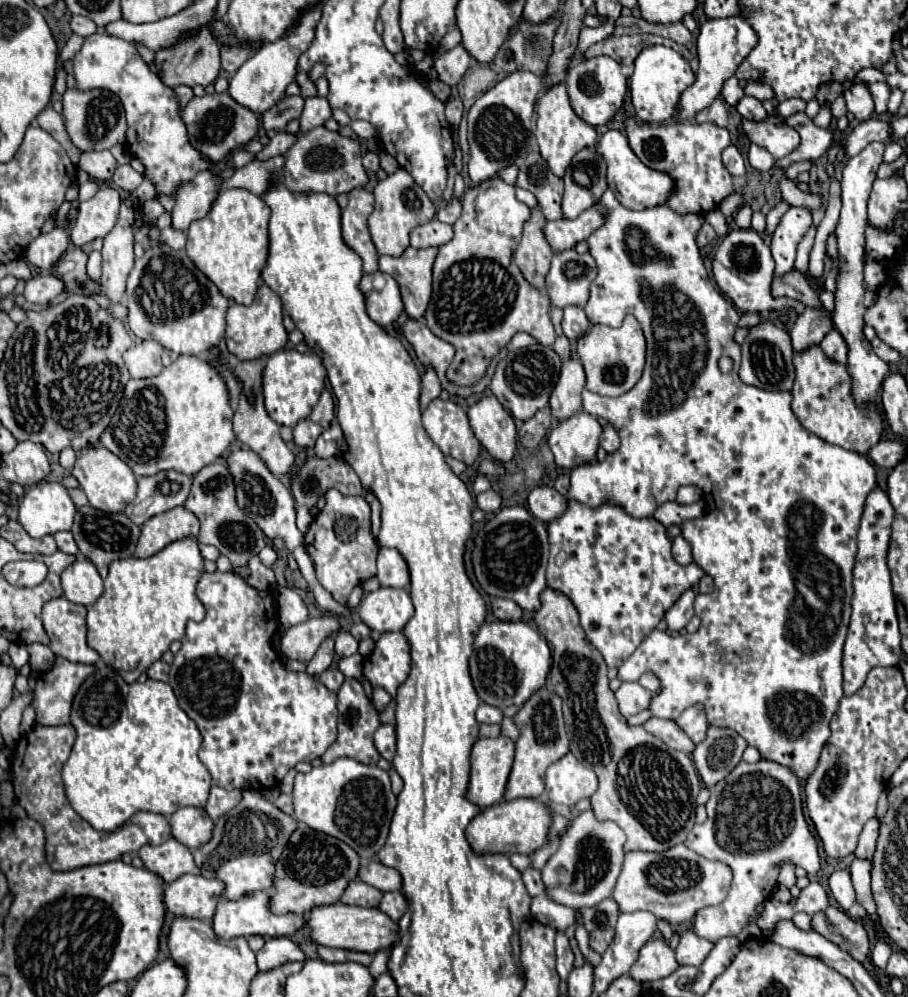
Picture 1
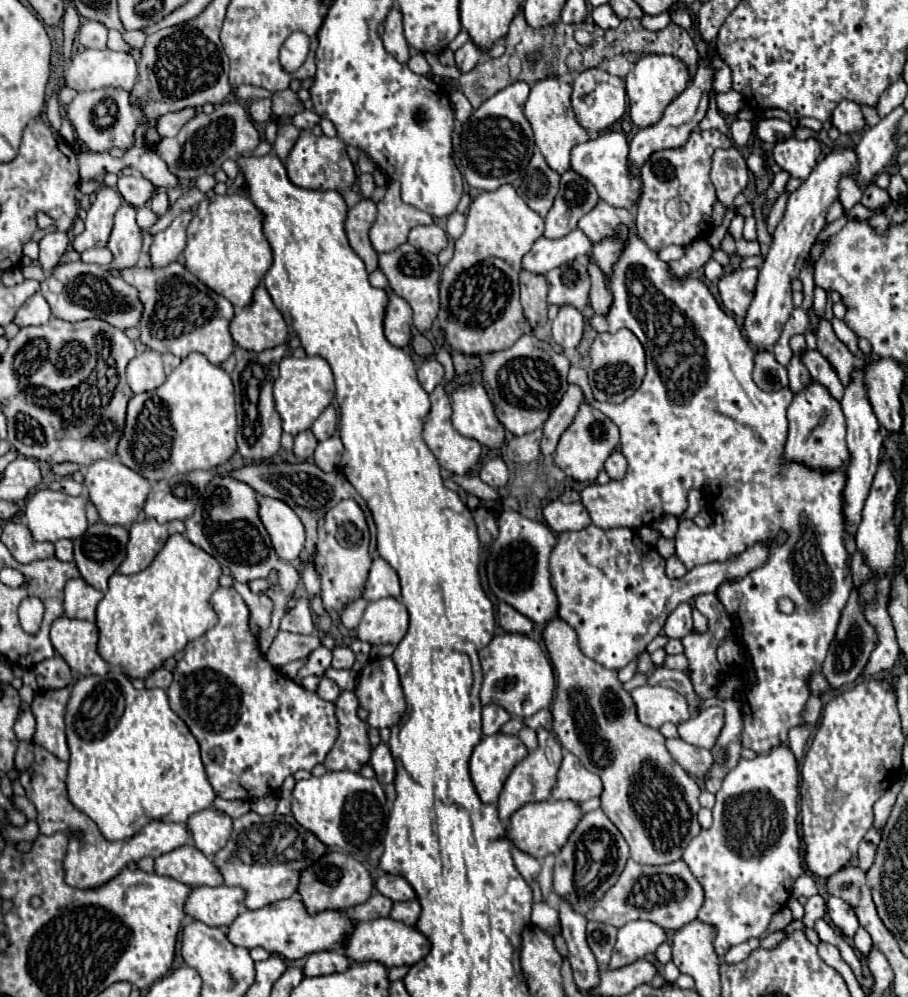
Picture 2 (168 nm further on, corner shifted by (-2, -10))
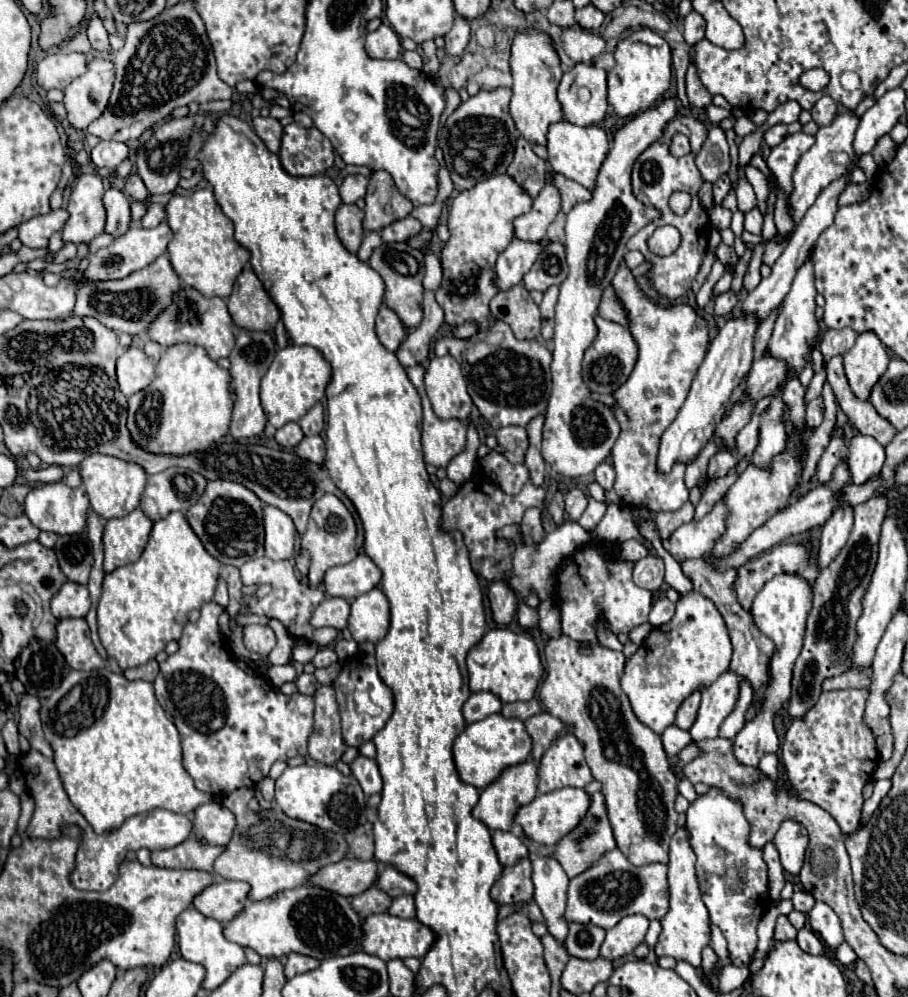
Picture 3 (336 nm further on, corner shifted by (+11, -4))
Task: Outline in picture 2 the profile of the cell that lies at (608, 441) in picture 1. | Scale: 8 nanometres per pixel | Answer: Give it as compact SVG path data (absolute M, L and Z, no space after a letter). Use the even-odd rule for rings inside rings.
M614 451L606 461L606 473L610 475L610 479L622 479L626 475L626 459L620 451Z

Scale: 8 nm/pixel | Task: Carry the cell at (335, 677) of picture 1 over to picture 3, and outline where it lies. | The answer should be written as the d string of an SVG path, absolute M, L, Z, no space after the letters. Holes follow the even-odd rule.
M301 673L295 683L299 687L299 693L303 693L303 695L313 695L317 691L317 687L319 687L315 675L311 675L311 673Z

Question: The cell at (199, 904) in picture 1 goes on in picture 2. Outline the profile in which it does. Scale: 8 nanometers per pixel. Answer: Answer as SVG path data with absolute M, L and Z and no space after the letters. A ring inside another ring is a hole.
M196 887L186 901L186 913L212 927L228 927L244 909L244 889L240 887Z

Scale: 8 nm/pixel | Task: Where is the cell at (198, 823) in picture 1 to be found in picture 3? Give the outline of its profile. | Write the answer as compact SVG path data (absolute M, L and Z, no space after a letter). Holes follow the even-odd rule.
M205 803L193 811L193 837L207 845L227 845L235 827L235 817L221 803Z

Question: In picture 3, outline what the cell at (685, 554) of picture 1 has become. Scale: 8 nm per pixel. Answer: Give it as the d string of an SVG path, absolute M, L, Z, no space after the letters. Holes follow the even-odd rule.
M647 555L635 563L633 581L643 589L659 589L665 585L665 565L663 559Z

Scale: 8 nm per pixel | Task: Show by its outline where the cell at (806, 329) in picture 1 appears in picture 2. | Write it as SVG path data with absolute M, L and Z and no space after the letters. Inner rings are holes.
M794 355L788 365L788 381L790 381L792 393L800 393L810 385L810 373L806 371L806 367L802 367L802 363L798 363L798 359L800 355Z

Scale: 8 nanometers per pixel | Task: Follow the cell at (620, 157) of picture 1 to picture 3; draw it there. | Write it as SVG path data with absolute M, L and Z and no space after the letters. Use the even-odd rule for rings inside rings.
M567 121L553 123L547 133L547 151L549 151L549 165L555 173L565 175L567 179L577 181L579 185L593 191L593 185L597 185L597 173L601 169L601 163L609 151L609 141L605 129L597 125L579 127Z

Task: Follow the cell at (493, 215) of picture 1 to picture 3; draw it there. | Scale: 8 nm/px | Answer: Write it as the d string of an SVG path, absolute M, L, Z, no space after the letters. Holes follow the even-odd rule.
M497 175L477 183L473 189L461 191L449 211L449 241L441 251L443 281L437 289L437 303L445 311L445 325L449 329L473 321L479 329L495 323L489 313L489 301L499 293L495 263L499 253L515 237L513 221L531 209L531 197L521 193L509 175Z

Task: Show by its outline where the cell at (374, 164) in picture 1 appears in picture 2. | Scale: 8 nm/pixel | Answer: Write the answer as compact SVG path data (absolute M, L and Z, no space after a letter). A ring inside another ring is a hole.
M360 173L358 181L360 181L360 193L362 193L362 197L364 199L370 199L372 197L372 191L374 191L374 179L372 179L372 175Z

